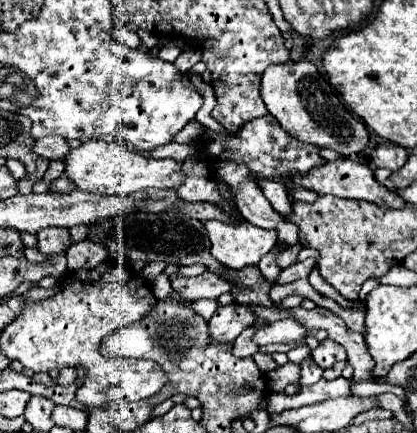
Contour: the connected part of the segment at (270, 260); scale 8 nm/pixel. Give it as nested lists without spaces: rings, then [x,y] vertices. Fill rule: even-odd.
[[[275,245],[267,255],[263,255],[261,257],[261,261],[259,261],[259,269],[261,269],[261,273],[267,277],[267,279],[277,279],[277,275],[281,273],[281,269],[277,267],[277,255],[279,253],[283,253],[287,247],[283,247],[283,245]]]

